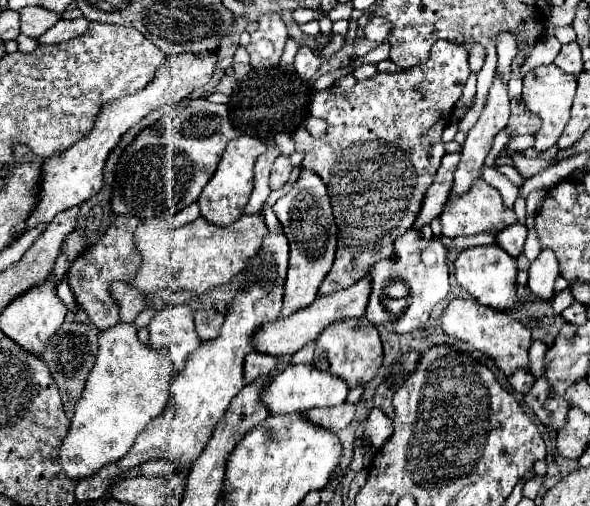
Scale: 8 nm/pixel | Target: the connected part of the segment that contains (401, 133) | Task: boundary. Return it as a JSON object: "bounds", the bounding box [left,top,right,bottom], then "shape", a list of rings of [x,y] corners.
{"bounds":[293,41,470,295],"shape":[[[436,41],[430,59],[422,65],[398,73],[378,73],[372,79],[358,81],[352,91],[340,97],[330,97],[330,93],[326,91],[314,93],[310,115],[326,119],[328,133],[322,139],[314,139],[306,130],[298,128],[293,139],[296,141],[296,151],[306,153],[302,165],[310,167],[324,179],[338,225],[336,259],[322,287],[318,289],[318,295],[342,291],[358,283],[362,277],[368,275],[370,267],[376,261],[388,259],[394,251],[394,241],[408,229],[412,229],[414,219],[422,209],[426,187],[430,187],[430,183],[434,181],[442,155],[446,153],[442,145],[442,131],[452,117],[452,109],[462,95],[468,75],[470,69],[466,47],[450,41]]]}

